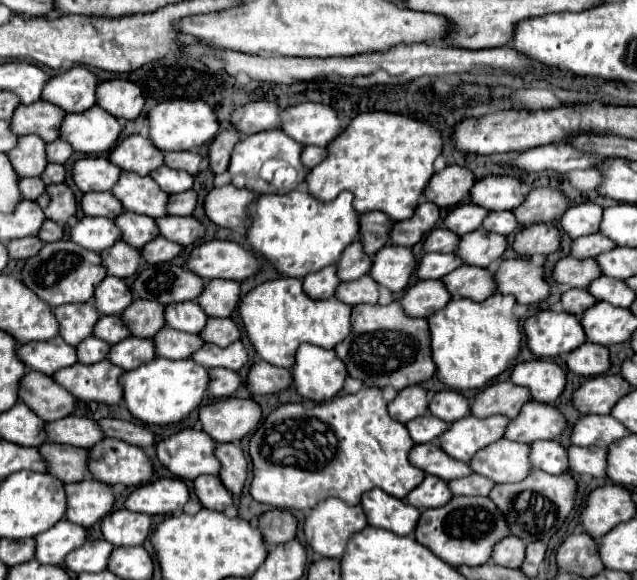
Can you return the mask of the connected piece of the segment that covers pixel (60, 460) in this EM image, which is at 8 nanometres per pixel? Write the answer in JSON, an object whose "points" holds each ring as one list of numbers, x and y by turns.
{"points":[[43,443,39,445,39,453,47,457,47,473,59,477,63,483,77,483,83,481,87,473,87,451,77,449,71,445,59,443]]}

